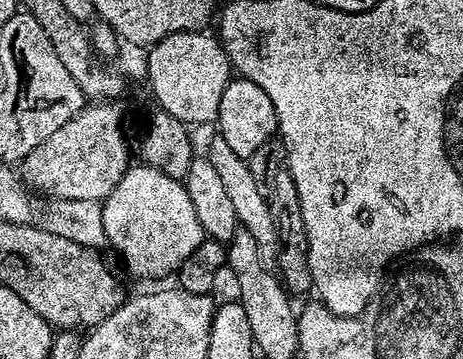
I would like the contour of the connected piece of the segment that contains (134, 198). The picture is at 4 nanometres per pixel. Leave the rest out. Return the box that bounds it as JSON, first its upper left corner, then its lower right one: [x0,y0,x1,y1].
[104,164,206,280]

